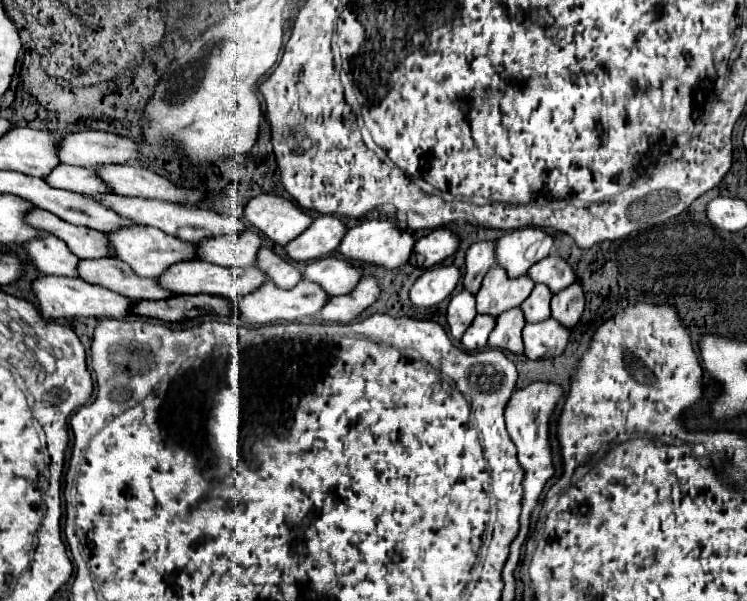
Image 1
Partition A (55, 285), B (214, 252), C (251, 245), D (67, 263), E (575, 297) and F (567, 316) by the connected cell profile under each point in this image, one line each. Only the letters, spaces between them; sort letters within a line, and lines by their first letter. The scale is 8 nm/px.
A
B C
D
E F

